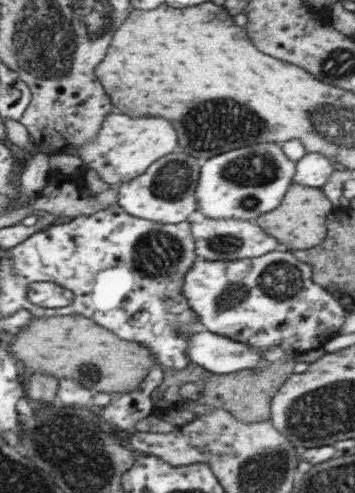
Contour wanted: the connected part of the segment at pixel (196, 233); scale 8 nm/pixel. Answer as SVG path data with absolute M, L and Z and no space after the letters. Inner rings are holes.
M205 217L201 222L190 223L198 260L237 260L263 256L267 252L281 248L274 236L265 234L256 221L245 219L213 219Z

